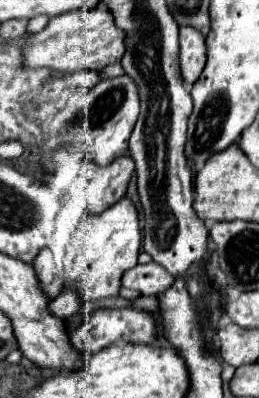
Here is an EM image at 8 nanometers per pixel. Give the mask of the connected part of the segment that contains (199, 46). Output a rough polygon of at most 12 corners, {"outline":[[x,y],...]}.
{"outline":[[180,28],[178,62],[184,84],[194,84],[206,64],[204,36]]}

